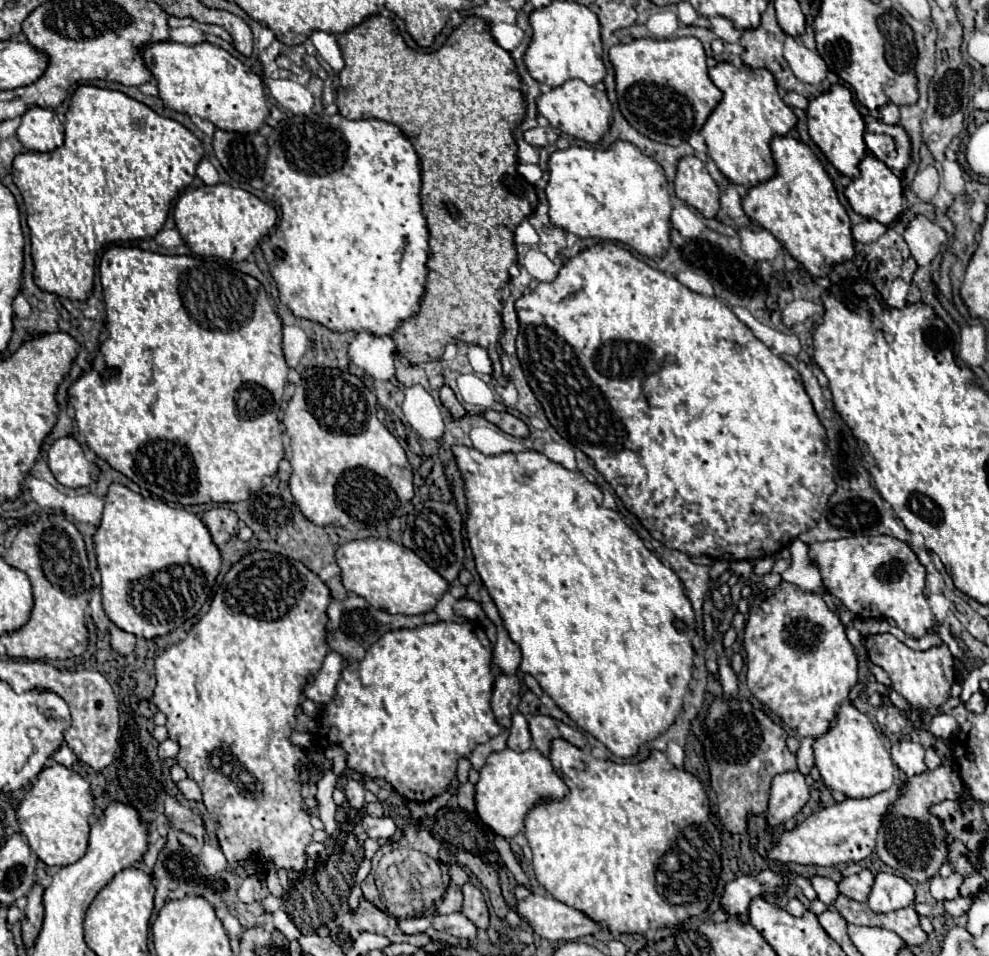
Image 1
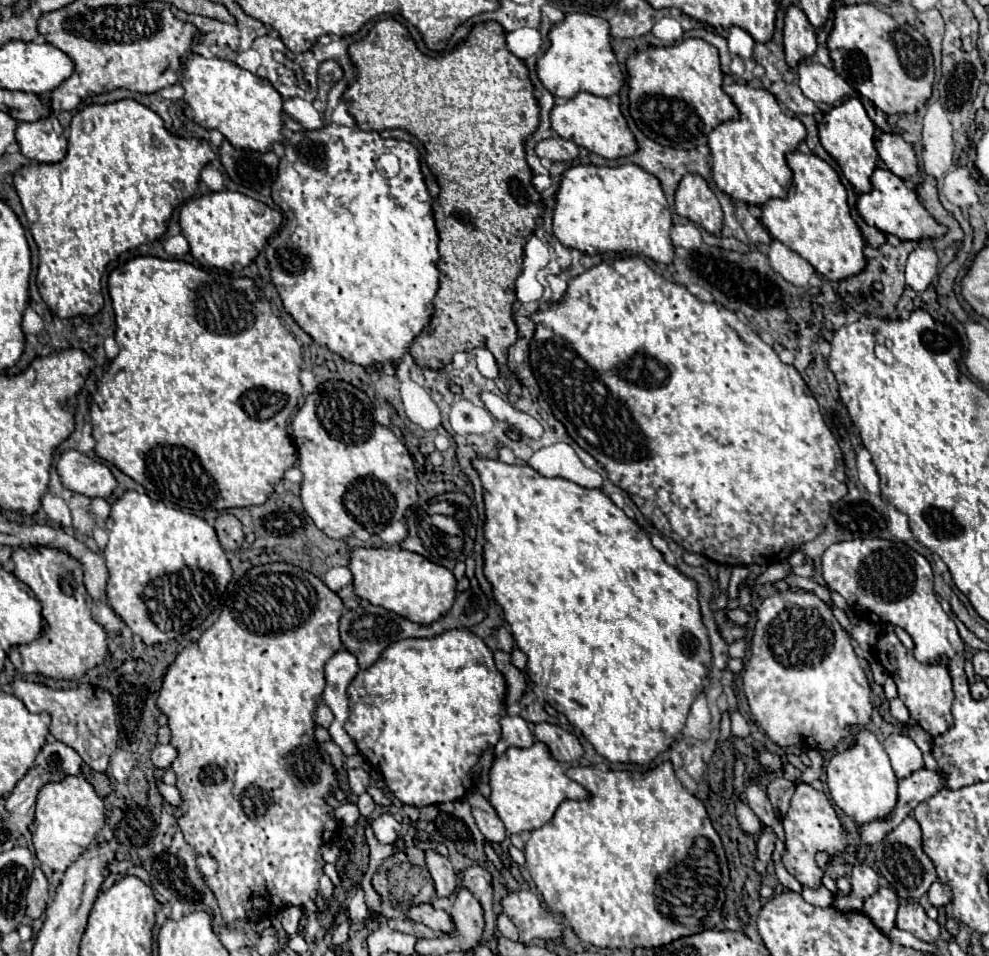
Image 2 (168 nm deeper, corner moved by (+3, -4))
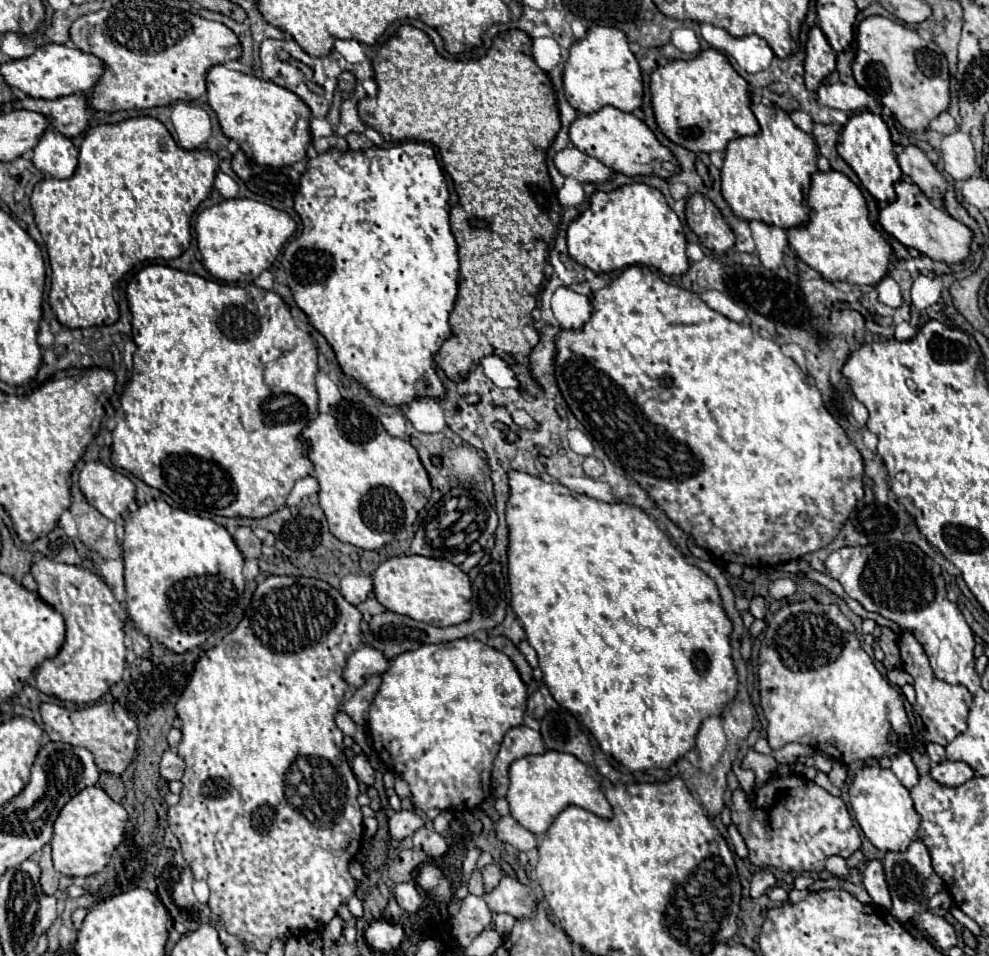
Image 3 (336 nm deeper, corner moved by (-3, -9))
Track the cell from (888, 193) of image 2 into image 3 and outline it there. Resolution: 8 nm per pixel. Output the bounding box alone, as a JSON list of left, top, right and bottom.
[878,181,972,263]

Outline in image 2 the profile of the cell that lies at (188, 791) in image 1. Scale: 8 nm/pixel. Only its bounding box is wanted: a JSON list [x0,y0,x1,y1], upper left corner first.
[158,784,182,806]

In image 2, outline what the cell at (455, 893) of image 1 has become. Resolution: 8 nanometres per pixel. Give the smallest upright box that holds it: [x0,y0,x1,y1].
[424,850,456,898]

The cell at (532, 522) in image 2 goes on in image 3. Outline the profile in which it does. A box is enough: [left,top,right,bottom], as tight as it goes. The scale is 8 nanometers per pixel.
[506,471,738,773]

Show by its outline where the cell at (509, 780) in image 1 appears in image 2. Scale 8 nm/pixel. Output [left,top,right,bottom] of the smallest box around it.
[490,742,588,836]

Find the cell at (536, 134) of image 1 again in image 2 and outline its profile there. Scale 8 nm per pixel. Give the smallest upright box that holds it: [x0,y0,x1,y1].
[536,138,580,162]

